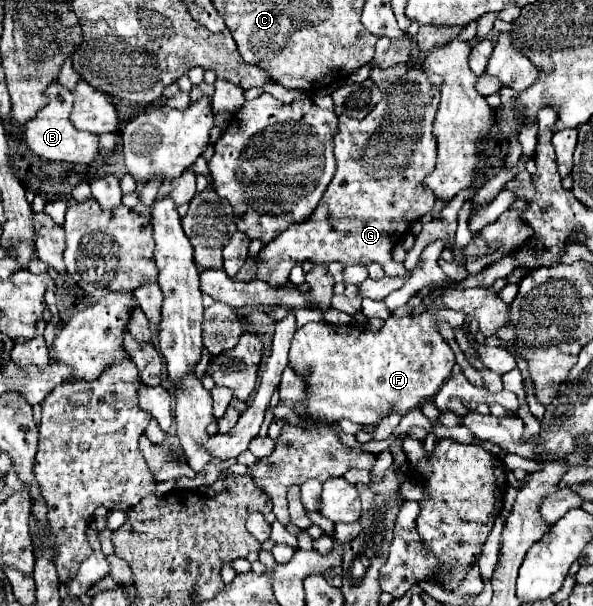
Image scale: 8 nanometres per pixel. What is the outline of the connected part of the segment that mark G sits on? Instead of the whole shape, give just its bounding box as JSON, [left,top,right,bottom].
[257,66,443,286]

